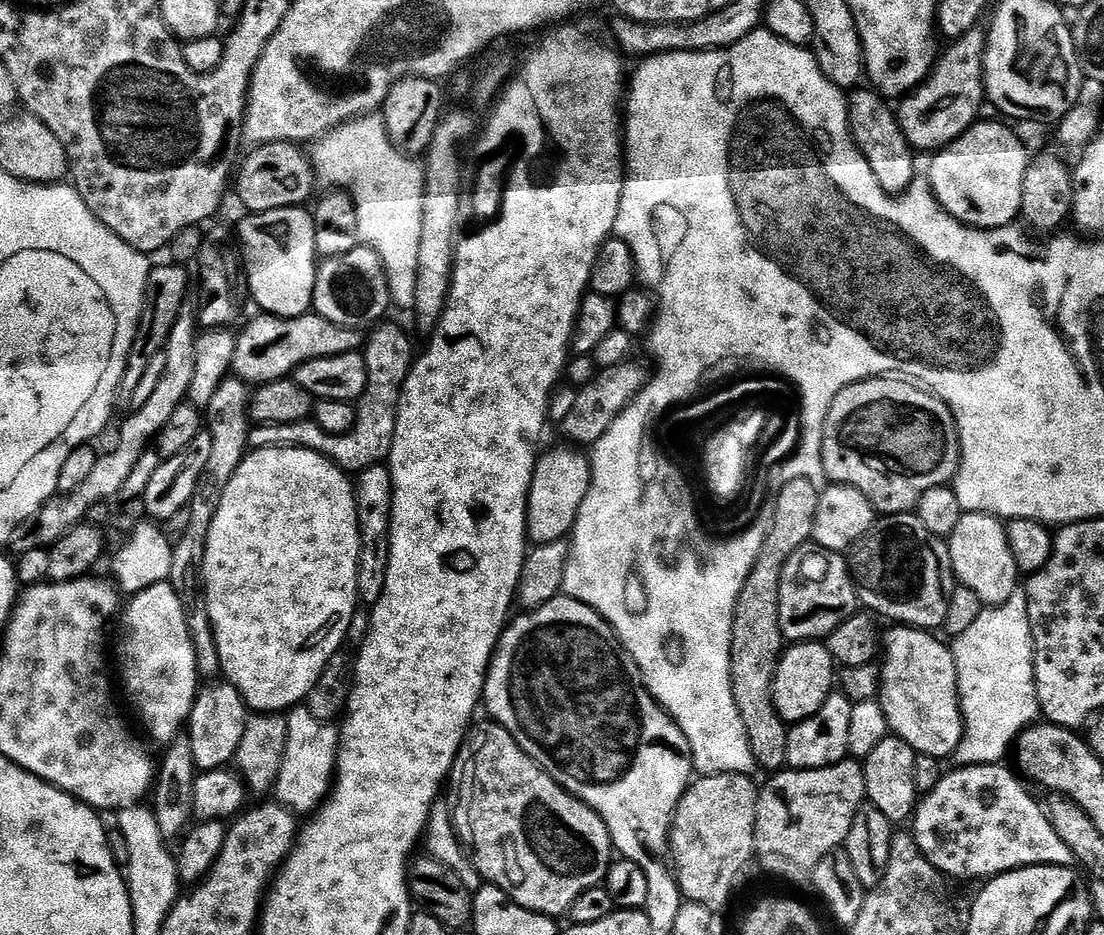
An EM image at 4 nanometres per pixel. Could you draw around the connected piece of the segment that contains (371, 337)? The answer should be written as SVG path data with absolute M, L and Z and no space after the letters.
M377 323L367 333L362 349L366 362L366 390L356 404L356 421L350 431L334 440L311 419L304 420L304 448L322 454L349 474L367 472L383 465L394 446L400 395L414 363L414 351L411 338L398 325L388 323Z

